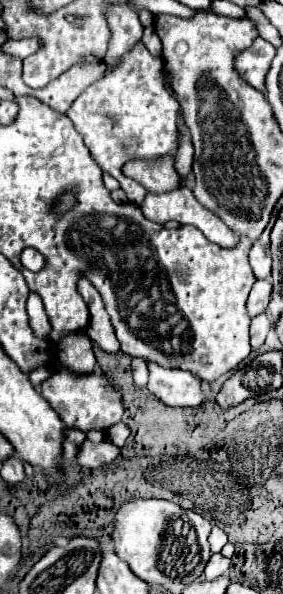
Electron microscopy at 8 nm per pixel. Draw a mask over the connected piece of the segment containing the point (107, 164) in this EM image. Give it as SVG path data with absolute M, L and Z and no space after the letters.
M138 41L126 55L122 55L122 61L116 67L108 67L102 79L88 85L78 95L66 115L72 119L102 171L116 177L128 199L140 205L146 191L140 183L122 173L122 165L132 157L164 155L178 147L178 101L162 85L162 61L152 57L144 43Z

